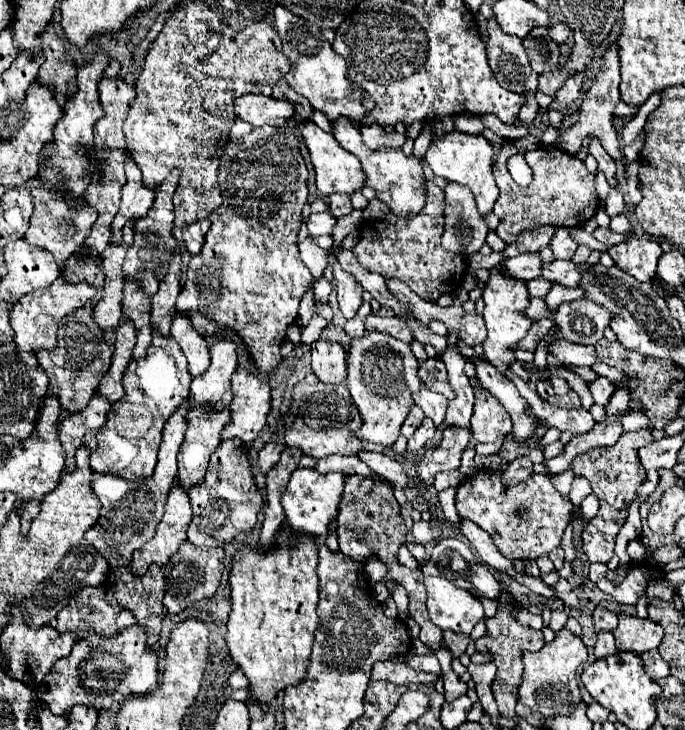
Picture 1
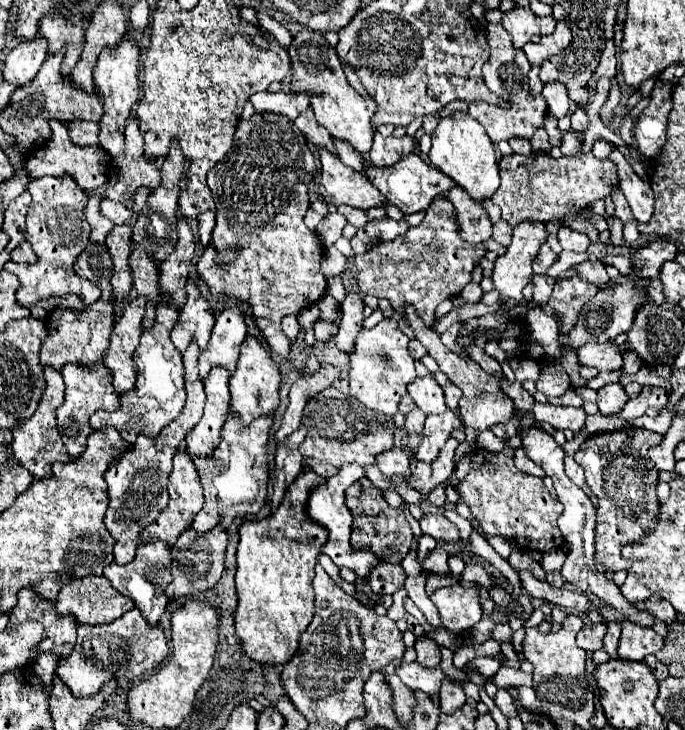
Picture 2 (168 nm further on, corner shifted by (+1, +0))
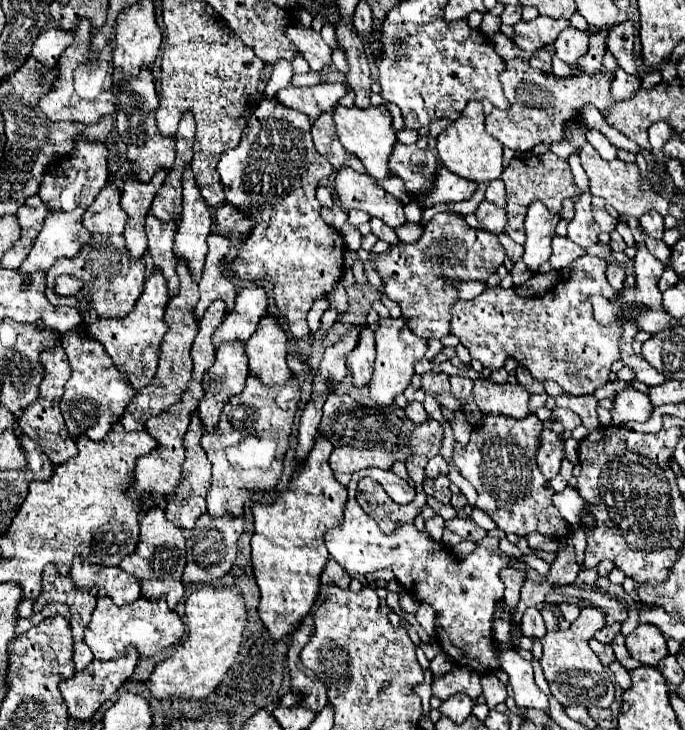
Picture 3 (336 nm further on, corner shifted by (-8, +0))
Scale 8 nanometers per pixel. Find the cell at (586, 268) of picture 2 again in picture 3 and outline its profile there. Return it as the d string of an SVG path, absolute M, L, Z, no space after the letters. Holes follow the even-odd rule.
M610 263L606 269L606 277L610 281L610 285L614 289L622 289L624 287L624 279L626 279L626 271L618 265L618 263Z

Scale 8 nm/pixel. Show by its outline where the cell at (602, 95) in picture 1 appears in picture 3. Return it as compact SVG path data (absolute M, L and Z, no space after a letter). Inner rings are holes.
M648 211L646 215L640 217L642 229L652 237L652 239L662 239L664 233L664 219L656 211Z

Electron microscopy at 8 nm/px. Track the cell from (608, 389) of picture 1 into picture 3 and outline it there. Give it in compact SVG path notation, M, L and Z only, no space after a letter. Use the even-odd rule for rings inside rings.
M624 389L614 397L612 425L624 425L628 421L648 421L654 411L654 405L646 393L634 389Z

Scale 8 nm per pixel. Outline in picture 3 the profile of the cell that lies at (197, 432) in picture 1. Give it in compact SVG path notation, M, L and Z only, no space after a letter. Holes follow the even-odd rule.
M232 341L216 349L216 361L204 373L204 397L200 399L198 411L204 429L212 429L224 403L244 389L248 377L248 357L244 353L244 343Z

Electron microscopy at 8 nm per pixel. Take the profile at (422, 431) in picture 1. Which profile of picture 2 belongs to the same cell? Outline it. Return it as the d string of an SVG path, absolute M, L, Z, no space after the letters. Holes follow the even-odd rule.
M415 409L405 417L405 431L421 435L423 433L423 423L425 423L425 413L421 409Z

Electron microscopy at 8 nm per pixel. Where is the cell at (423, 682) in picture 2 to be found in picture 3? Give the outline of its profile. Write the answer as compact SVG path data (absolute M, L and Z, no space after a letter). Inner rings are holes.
M456 665L450 673L446 673L442 677L434 677L432 693L436 697L440 697L442 701L446 701L448 697L452 697L456 693L466 693L470 699L476 701L482 695L480 675L472 669L464 669L464 667Z

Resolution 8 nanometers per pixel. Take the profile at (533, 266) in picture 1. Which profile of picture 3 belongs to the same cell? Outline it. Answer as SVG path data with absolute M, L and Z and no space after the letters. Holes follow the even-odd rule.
M556 235L554 241L552 241L552 249L554 249L554 253L552 253L552 257L550 257L550 263L552 263L554 269L570 267L570 263L572 263L576 257L580 257L580 255L586 253L580 245L572 243L568 237L558 237L558 235Z

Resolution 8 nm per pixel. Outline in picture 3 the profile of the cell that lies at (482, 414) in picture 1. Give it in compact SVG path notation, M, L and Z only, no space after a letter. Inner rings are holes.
M476 379L472 395L474 395L474 403L484 413L498 413L514 419L524 419L530 415L528 409L530 393L518 383L498 385L490 379Z

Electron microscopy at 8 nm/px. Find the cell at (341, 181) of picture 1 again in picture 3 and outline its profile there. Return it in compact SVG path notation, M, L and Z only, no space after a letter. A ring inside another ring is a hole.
M342 167L336 173L336 191L344 209L362 209L392 229L406 223L402 201L384 191L376 179L366 173L362 175L350 167Z

